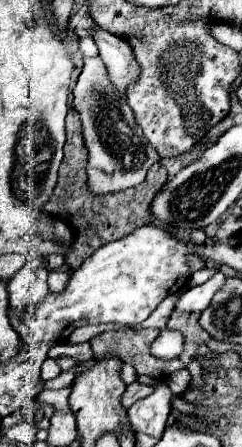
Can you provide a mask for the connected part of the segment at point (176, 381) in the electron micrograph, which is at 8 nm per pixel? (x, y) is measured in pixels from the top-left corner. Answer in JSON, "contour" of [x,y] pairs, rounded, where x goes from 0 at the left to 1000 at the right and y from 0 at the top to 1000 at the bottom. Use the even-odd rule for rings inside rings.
{"contour":[[[769,823],[702,837],[702,846],[694,846],[694,864],[719,881],[752,881],[777,868],[777,859],[785,859],[785,832]]]}

